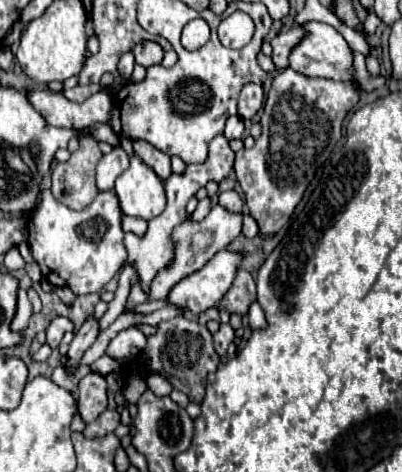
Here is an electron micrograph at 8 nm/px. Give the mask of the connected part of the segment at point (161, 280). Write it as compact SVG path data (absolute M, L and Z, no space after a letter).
M213 206L211 212L205 216L205 220L201 222L191 222L191 220L185 220L183 224L179 224L175 230L173 230L173 242L175 242L175 262L161 270L155 280L151 282L151 292L149 292L149 298L147 300L165 300L169 290L179 282L183 280L185 276L201 270L217 252L225 250L239 234L241 234L241 228L243 228L243 214L237 214L237 212L229 212L225 210L223 206Z

